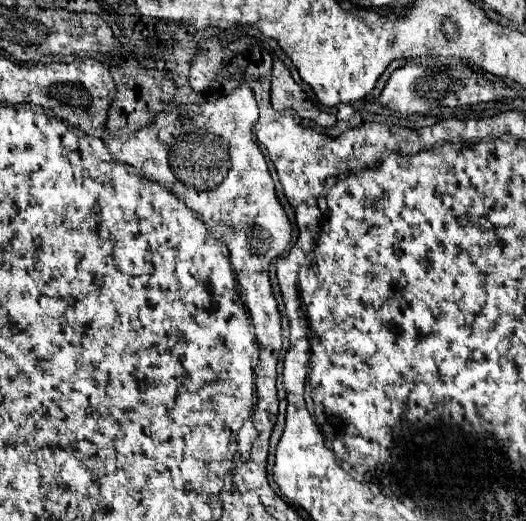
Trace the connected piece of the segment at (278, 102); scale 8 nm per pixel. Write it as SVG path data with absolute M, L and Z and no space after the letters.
M273 57L271 77L271 105L277 111L295 111L303 119L313 119L317 125L333 127L335 115L319 111L313 101L307 101L305 91L293 81L289 69L279 57Z

